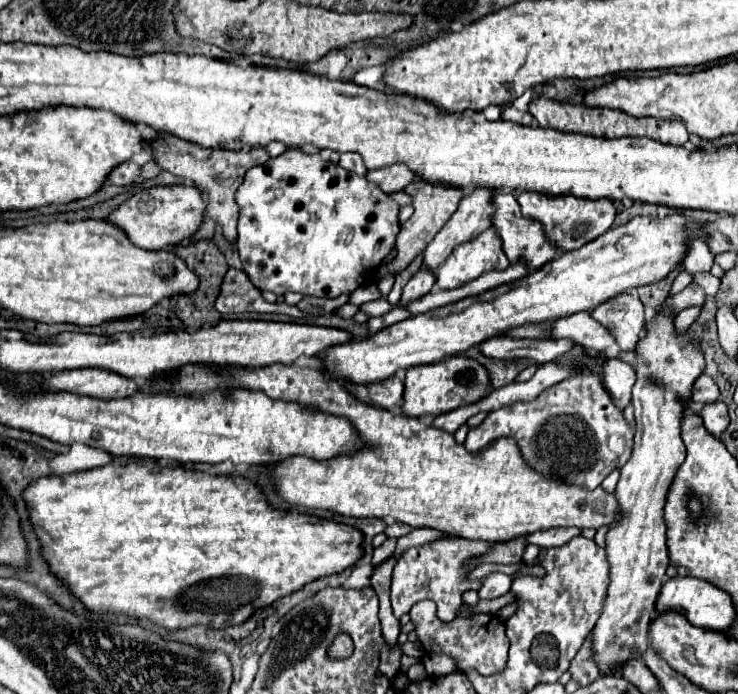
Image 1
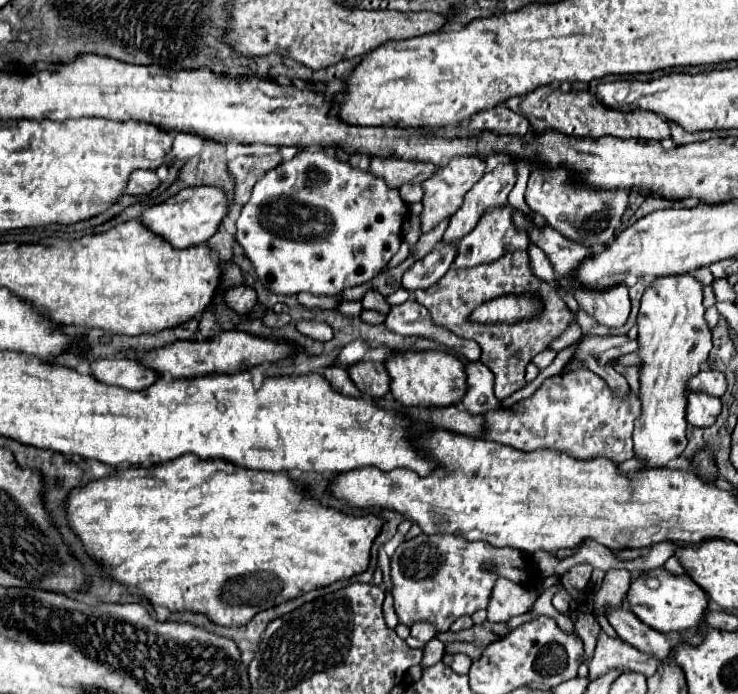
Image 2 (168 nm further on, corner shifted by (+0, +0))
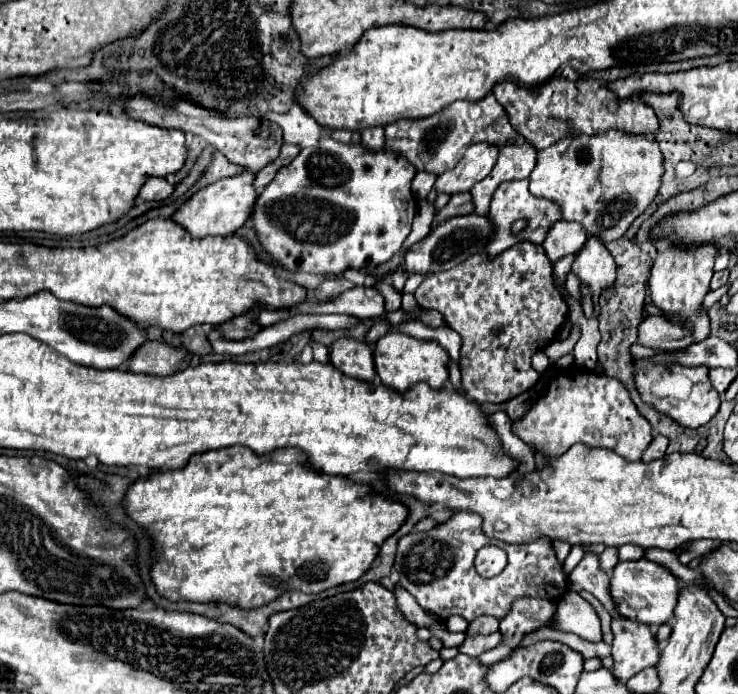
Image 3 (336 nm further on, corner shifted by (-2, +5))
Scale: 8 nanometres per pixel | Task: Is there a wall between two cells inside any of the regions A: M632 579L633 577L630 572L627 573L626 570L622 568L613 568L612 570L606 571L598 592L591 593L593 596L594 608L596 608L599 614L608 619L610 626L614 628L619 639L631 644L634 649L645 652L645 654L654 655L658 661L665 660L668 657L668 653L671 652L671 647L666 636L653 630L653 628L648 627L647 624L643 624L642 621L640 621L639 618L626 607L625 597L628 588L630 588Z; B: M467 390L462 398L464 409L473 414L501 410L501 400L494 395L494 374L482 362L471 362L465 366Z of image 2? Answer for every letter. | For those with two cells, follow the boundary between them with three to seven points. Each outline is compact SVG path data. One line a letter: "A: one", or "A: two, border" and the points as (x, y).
A: two, border (625, 604), (616, 607), (606, 604), (603, 607), (606, 617)
B: one

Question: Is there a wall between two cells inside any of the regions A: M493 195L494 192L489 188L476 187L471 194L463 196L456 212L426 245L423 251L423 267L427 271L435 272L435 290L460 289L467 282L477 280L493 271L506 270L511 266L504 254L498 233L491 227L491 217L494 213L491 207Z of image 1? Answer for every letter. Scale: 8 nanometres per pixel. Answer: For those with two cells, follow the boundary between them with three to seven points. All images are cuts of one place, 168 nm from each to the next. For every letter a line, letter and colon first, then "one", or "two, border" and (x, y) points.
A: two, border (491, 227), (481, 231), (469, 242), (458, 245), (435, 271)

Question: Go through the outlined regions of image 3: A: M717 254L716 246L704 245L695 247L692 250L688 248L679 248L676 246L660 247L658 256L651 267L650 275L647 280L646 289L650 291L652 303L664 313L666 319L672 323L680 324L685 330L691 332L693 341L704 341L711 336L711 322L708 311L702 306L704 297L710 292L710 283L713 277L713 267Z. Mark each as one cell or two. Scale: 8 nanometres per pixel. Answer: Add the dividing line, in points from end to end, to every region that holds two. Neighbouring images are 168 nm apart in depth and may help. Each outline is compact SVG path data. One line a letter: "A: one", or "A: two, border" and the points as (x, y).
A: one

